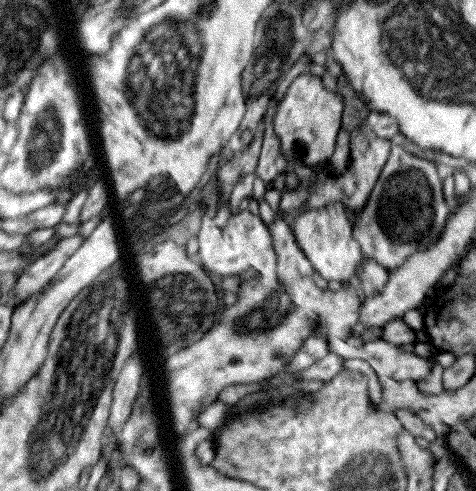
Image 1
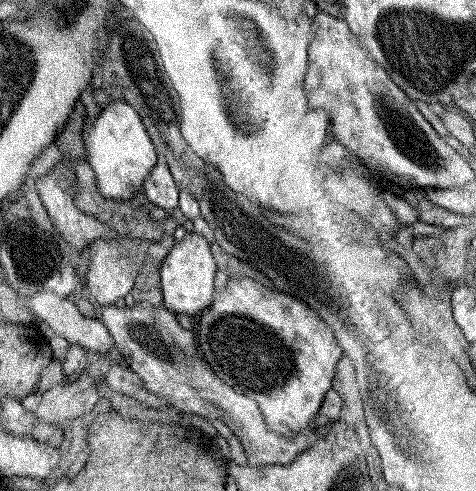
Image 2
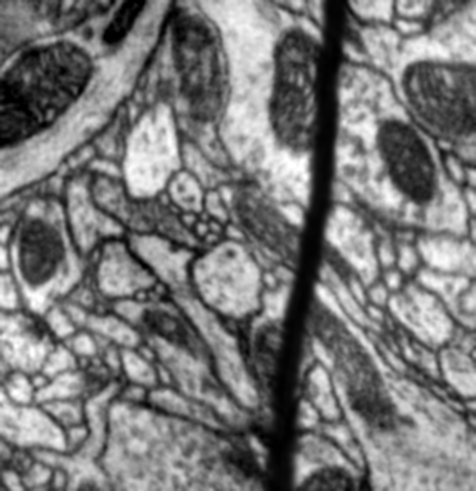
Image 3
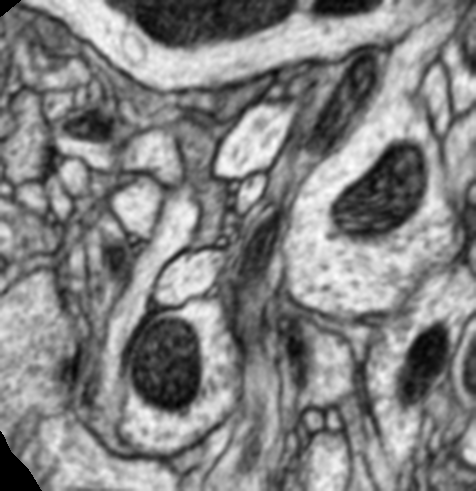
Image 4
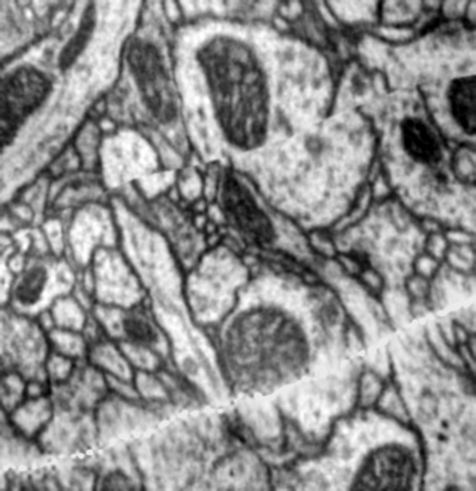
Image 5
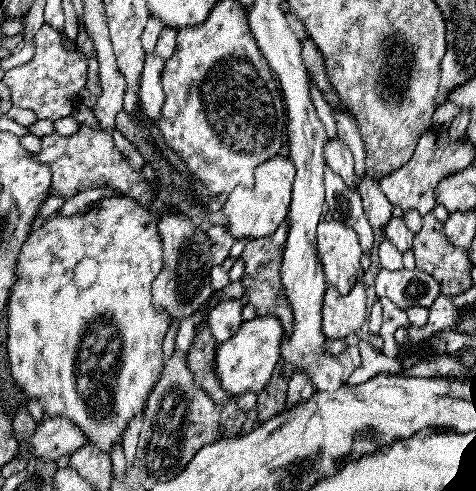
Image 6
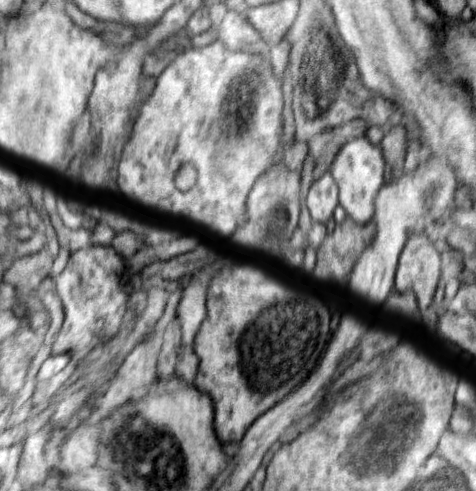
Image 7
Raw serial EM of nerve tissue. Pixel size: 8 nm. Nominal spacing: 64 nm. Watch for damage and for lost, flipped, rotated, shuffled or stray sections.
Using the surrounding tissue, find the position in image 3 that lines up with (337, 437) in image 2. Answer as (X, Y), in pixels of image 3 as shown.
(309, 448)

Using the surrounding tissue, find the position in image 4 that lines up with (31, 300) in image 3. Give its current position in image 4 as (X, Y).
(68, 136)

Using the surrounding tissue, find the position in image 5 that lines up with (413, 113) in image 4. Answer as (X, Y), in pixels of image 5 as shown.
(193, 26)

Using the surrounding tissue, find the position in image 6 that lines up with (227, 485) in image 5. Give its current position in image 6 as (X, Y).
(358, 5)

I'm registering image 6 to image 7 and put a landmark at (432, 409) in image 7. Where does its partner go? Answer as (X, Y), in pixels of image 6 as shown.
(411, 115)

